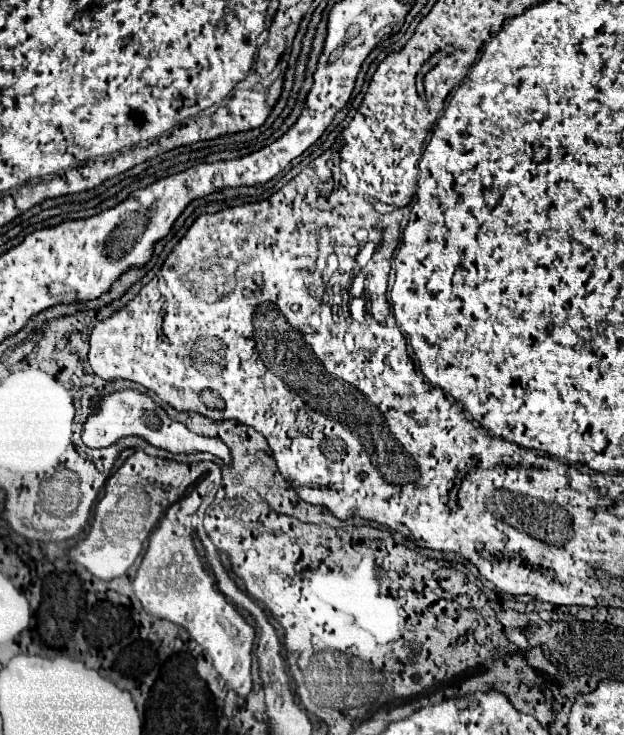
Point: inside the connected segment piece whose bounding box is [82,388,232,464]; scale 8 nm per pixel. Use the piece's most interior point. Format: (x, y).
(126, 412)

